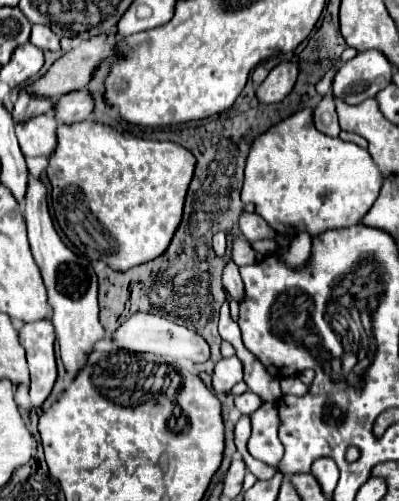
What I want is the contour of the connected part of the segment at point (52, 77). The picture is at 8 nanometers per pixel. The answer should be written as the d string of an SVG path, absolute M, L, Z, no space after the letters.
M113 35L93 37L89 41L81 41L75 49L71 49L69 53L59 57L43 77L39 77L31 85L25 85L21 91L31 93L31 95L41 95L41 97L47 97L47 99L57 99L59 95L65 95L65 93L71 93L71 91L77 91L77 89L85 89L85 85L89 83L91 73L99 65L99 61L113 57L113 45L115 43L117 43L117 39Z

